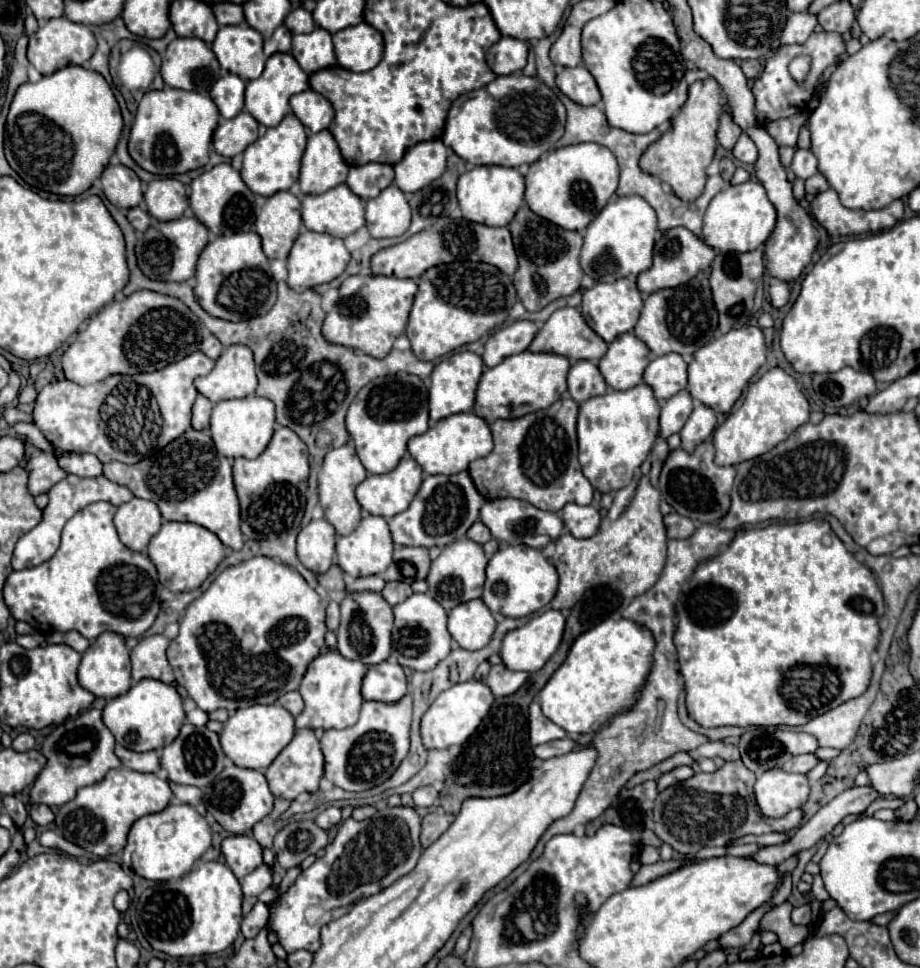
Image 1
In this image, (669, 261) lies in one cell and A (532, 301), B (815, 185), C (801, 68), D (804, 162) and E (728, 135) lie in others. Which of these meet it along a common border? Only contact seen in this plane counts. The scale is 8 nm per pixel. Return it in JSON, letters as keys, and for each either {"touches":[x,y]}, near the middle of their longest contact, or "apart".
{"A":"apart","B":"apart","C":"apart","D":"apart","E":"apart"}

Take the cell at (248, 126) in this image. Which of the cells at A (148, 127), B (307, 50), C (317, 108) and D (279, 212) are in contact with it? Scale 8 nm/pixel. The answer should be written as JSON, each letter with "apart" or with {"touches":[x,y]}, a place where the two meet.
{"A":{"touches":[213,133]},"B":"apart","C":"apart","D":"apart"}

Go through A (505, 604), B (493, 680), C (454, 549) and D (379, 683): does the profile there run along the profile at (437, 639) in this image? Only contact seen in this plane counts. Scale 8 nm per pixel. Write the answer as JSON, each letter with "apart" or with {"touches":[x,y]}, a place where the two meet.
{"A":"apart","B":"apart","C":{"touches":[436,601]},"D":{"touches":[397,662]}}

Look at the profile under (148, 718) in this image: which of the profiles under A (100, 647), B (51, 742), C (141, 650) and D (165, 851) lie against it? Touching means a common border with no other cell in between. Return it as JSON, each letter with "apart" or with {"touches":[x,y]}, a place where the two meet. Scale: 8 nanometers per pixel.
{"A":{"touches":[121,694]},"B":{"touches":[107,727]},"C":{"touches":[152,678]},"D":"apart"}

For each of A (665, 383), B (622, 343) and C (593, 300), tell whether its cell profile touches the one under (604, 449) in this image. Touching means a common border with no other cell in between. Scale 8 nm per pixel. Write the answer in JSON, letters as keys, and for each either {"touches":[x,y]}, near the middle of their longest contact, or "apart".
{"A":{"touches":[652,391]},"B":{"touches":[626,388]},"C":"apart"}

